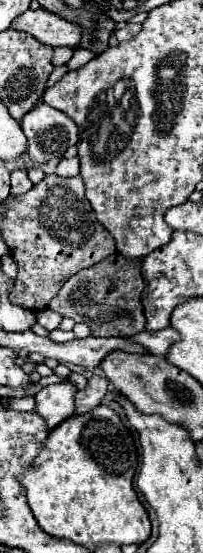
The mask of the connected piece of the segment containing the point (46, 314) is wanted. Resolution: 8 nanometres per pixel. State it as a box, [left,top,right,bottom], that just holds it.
[36,307,62,331]

